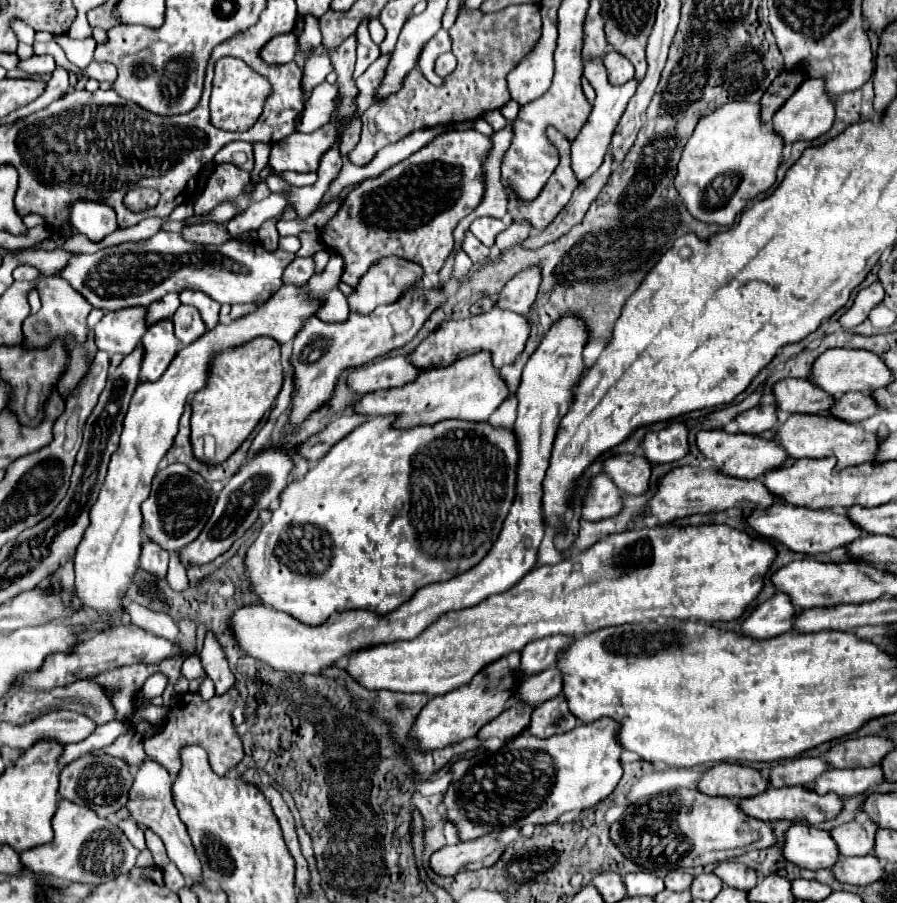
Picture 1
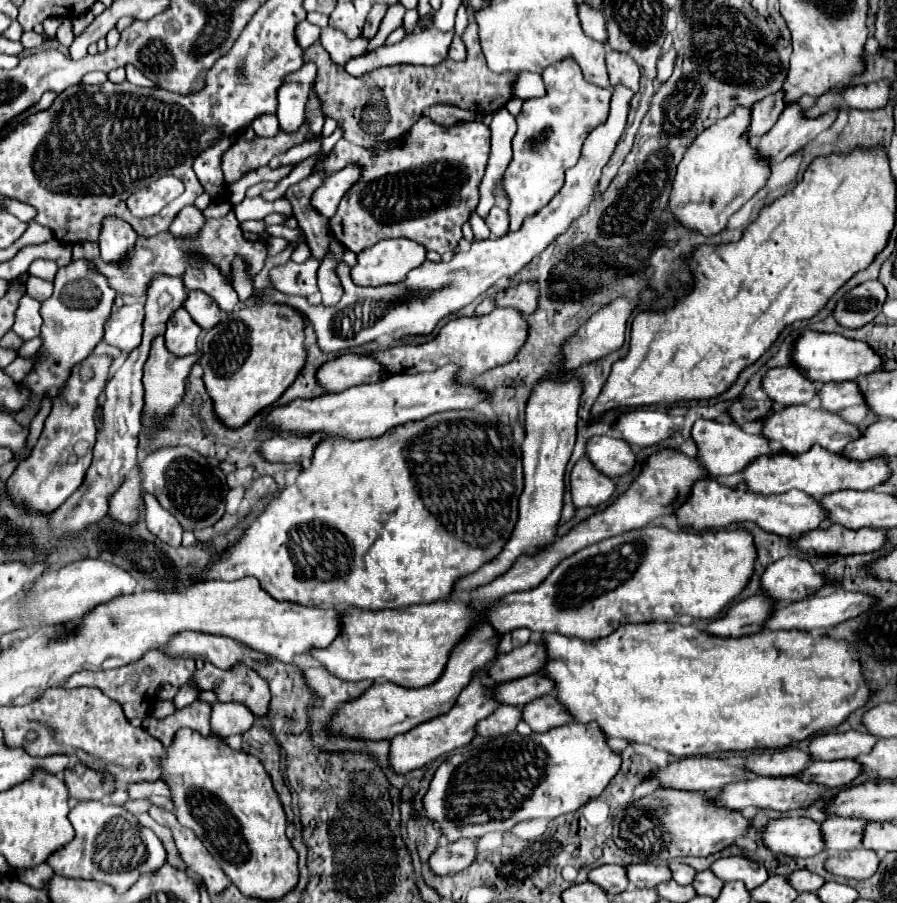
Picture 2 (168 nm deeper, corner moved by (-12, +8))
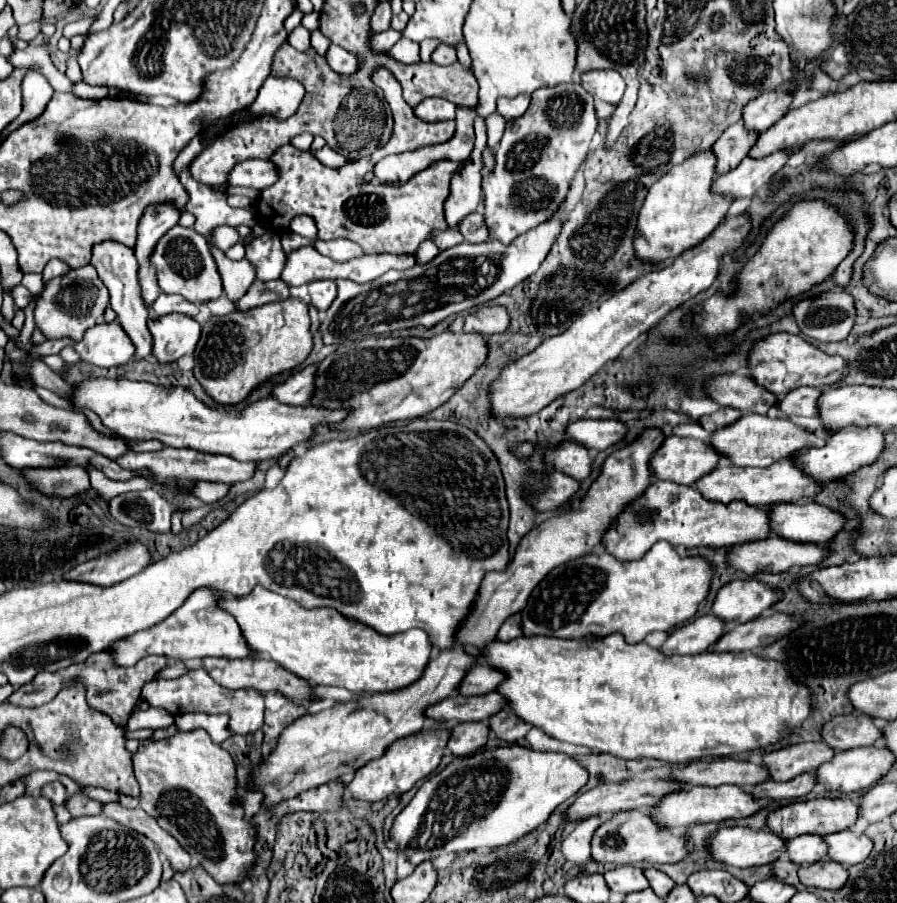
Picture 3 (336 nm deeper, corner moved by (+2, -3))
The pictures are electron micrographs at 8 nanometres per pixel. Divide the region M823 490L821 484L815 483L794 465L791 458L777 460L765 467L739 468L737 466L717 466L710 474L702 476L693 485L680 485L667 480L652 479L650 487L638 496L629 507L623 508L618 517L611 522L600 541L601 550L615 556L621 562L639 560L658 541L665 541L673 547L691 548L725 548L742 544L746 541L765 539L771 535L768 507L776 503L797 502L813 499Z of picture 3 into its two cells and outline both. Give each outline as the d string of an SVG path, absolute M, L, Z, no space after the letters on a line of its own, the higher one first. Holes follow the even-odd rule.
M792 457L777 460L774 464L765 467L717 466L710 474L702 476L693 485L706 500L723 504L737 500L746 502L750 506L765 508L776 503L813 499L823 490L821 484L815 483L794 465Z
M652 479L650 487L638 496L629 507L623 508L618 517L611 522L600 541L601 550L615 556L621 562L639 560L658 541L665 541L673 547L684 546L691 548L725 548L742 544L746 541L765 539L771 535L768 508L750 506L743 501L733 500L727 504L706 500L694 485L680 485L667 480Z

